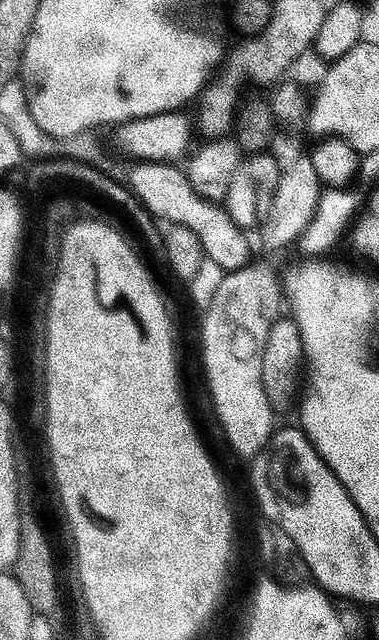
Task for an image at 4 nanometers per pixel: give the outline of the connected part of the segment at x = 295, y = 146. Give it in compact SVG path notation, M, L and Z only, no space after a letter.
M290 131L277 132L270 150L270 155L278 163L280 177L274 199L263 216L260 237L265 249L274 253L288 248L291 243L293 246L299 242L315 219L322 194L312 158L306 151L304 153L301 143L295 137Z

